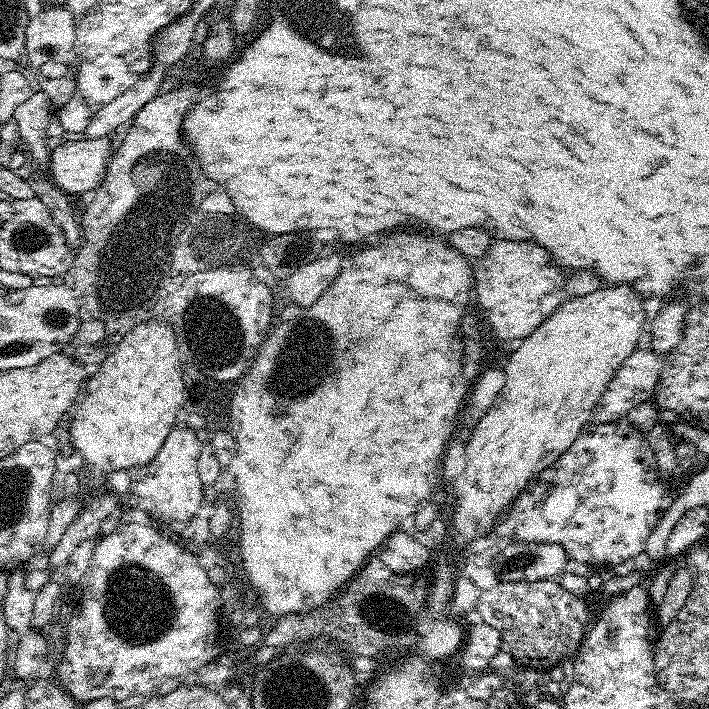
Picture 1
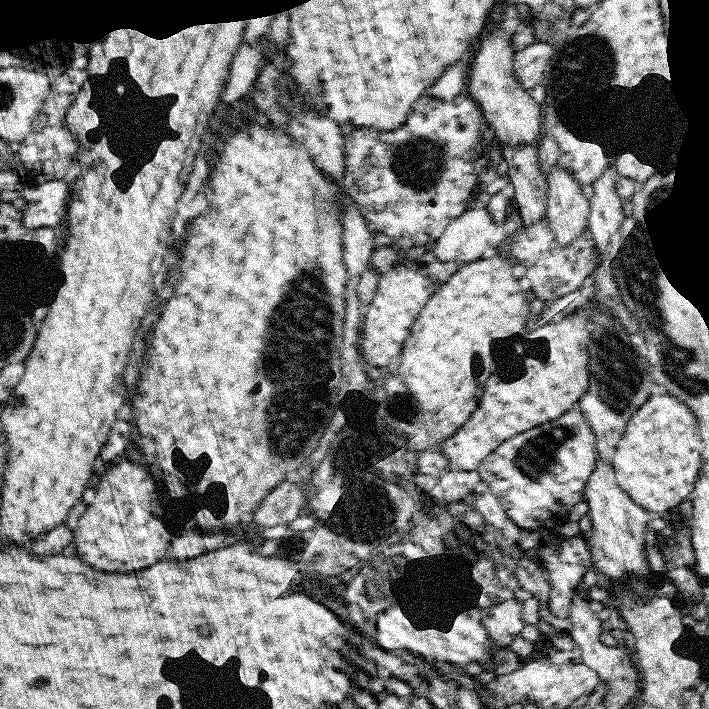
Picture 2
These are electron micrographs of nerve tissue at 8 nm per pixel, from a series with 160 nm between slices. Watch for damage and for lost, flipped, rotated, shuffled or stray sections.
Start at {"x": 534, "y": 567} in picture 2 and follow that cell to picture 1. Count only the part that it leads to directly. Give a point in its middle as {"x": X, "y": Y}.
{"x": 31, "y": 119}

